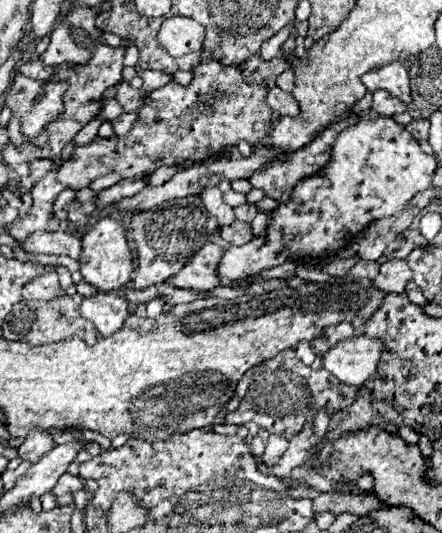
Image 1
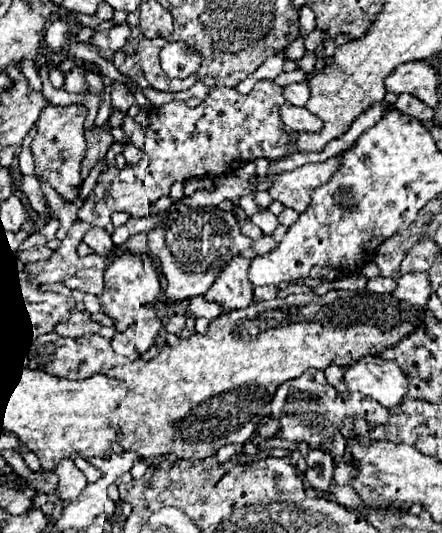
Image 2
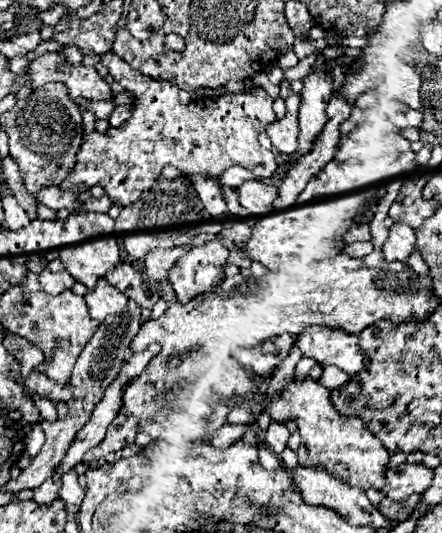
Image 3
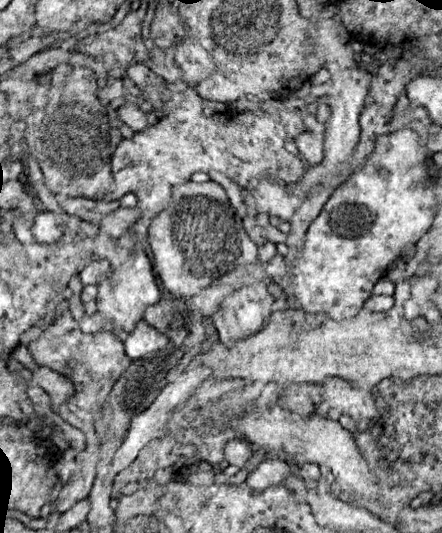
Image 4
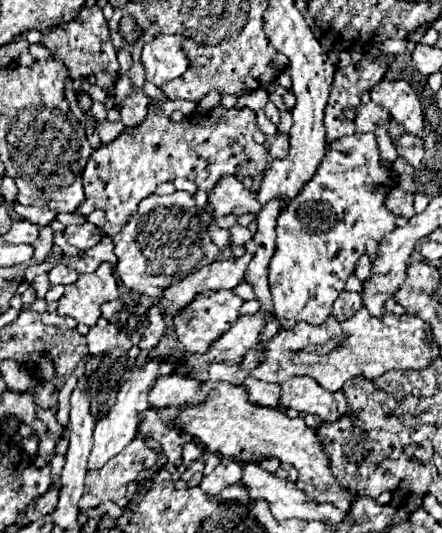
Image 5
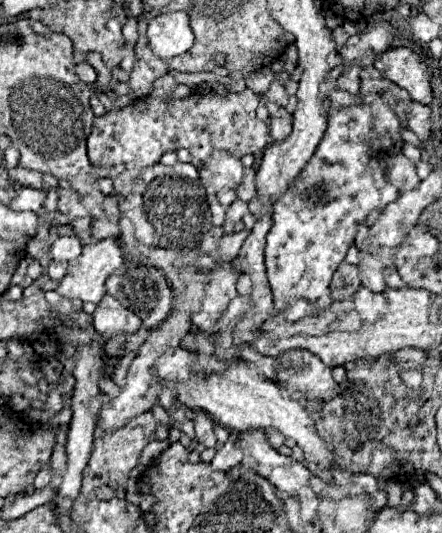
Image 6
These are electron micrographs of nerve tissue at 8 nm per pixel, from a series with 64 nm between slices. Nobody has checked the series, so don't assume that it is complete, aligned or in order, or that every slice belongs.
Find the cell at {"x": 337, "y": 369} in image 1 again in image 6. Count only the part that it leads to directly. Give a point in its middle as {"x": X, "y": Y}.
{"x": 300, "y": 370}

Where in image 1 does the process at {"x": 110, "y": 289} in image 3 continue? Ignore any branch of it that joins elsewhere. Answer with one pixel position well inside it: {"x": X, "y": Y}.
{"x": 108, "y": 312}

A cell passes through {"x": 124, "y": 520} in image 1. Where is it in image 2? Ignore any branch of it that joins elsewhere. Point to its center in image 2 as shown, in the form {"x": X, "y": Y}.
{"x": 172, "y": 532}

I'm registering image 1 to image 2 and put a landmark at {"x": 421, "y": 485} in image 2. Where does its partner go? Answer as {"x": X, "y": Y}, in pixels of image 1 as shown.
{"x": 372, "y": 464}

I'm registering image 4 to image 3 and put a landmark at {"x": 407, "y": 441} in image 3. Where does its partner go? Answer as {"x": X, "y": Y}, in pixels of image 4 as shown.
{"x": 434, "y": 479}

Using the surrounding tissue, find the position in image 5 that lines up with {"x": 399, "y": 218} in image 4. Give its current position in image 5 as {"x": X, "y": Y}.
{"x": 363, "y": 218}

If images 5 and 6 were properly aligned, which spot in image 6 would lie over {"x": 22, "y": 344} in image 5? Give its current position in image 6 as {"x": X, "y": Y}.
{"x": 25, "y": 322}

